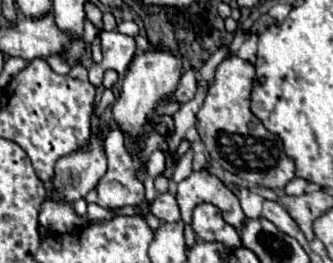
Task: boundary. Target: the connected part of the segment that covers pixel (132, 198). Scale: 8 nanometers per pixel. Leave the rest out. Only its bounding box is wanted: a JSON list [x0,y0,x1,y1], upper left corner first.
[85,124,145,208]

